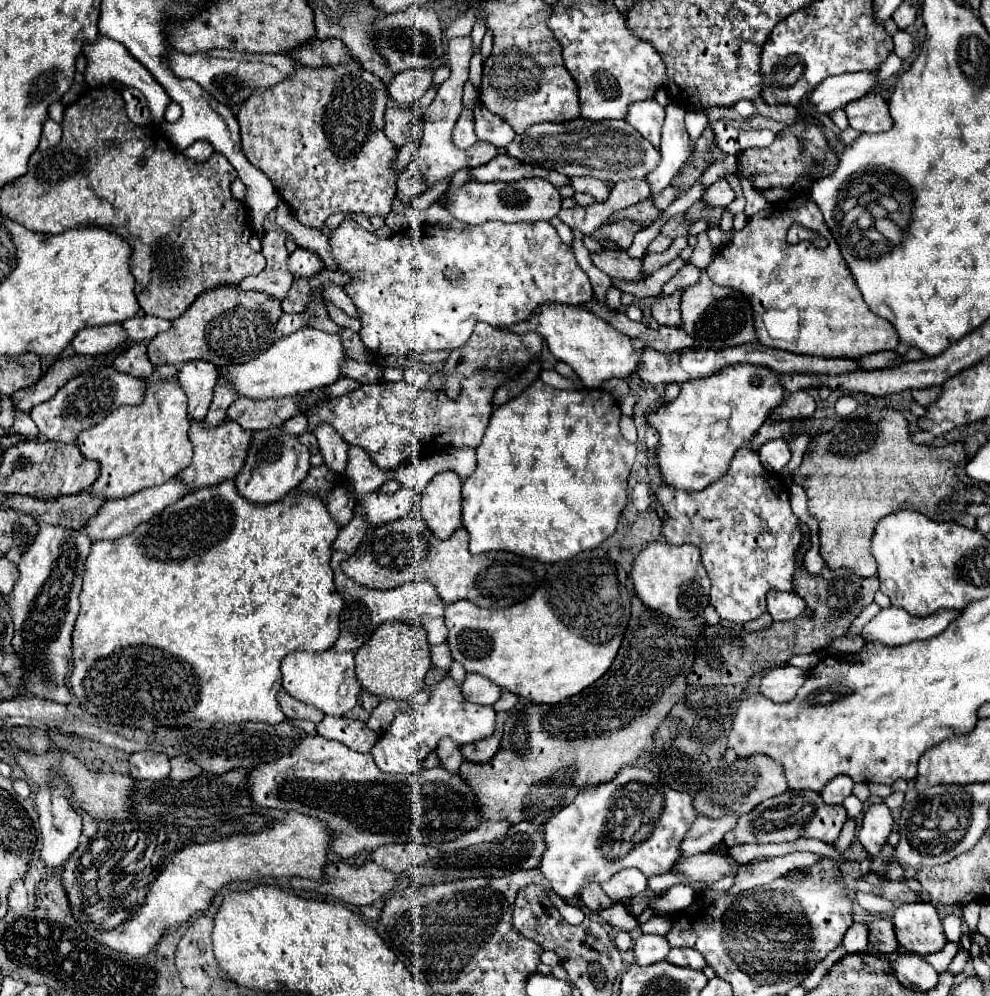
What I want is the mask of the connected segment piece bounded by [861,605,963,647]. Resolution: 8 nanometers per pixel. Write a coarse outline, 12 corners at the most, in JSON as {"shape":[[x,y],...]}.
{"shape":[[881,609],[865,627],[865,641],[905,645],[947,629],[963,609],[911,617]]}

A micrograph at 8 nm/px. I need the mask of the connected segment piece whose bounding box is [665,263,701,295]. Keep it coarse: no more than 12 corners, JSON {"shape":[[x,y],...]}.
{"shape":[[685,265],[665,283],[665,295],[687,289],[699,279],[695,265]]}

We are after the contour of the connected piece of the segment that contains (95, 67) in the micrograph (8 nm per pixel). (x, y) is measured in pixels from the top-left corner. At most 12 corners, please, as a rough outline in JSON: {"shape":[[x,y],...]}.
{"shape":[[119,41],[83,45],[89,87],[119,81],[163,121],[171,99]]}

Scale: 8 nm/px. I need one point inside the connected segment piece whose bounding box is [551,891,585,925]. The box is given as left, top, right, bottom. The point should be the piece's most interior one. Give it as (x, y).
(574, 914)

